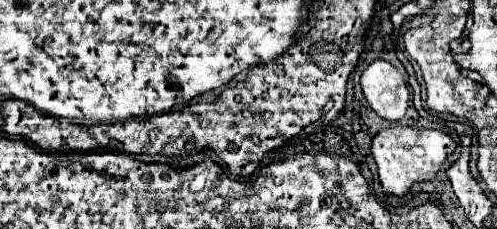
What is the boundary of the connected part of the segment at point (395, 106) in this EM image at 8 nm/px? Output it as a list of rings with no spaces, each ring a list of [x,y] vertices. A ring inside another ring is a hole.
[[[374,60],[362,72],[362,92],[370,108],[384,120],[400,120],[408,108],[408,86],[386,60]]]

